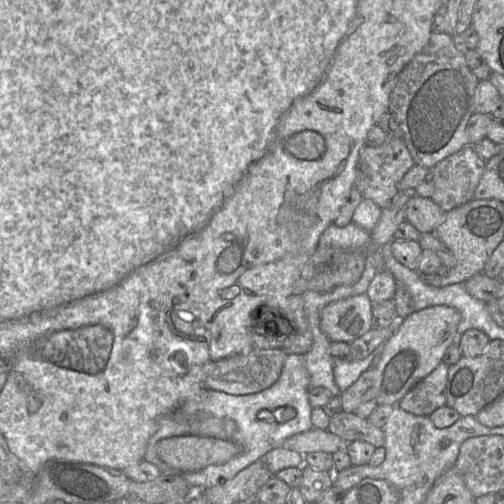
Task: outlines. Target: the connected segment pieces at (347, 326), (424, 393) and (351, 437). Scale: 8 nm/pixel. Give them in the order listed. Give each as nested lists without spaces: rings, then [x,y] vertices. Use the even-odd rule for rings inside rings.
[[[366,293],[326,305],[320,313],[320,328],[331,342],[350,343],[372,328],[372,303]]]
[[[441,362],[405,394],[398,407],[418,416],[429,416],[436,409],[446,406],[448,371],[449,366]]]
[[[341,411],[332,415],[328,431],[348,442],[362,440],[371,443],[376,448],[385,445],[383,429],[372,425],[368,419],[361,418],[354,412]]]

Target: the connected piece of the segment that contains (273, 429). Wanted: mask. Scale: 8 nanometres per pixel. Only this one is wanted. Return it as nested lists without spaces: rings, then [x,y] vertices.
[[[288,355],[280,377],[268,389],[247,395],[231,395],[222,391],[203,389],[192,400],[183,403],[181,414],[207,415],[216,418],[228,418],[236,423],[237,431],[233,442],[241,448],[241,453],[222,465],[210,465],[198,471],[182,472],[164,463],[157,454],[158,442],[170,437],[189,435],[189,423],[176,421],[172,415],[164,416],[155,434],[149,439],[144,460],[157,466],[161,475],[180,475],[194,489],[205,489],[233,479],[241,470],[260,460],[270,450],[281,447],[288,438],[309,431],[312,407],[309,402],[311,379],[307,371],[304,355]]]

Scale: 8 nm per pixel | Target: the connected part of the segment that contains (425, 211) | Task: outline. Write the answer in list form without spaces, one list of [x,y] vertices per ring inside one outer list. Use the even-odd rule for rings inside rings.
[[[414,194],[407,203],[405,220],[420,233],[431,233],[441,223],[445,214],[431,198]]]

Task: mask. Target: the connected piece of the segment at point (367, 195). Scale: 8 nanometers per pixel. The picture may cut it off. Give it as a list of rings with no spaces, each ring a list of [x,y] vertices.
[[[388,137],[380,146],[364,145],[359,152],[354,187],[365,199],[370,199],[381,209],[387,208],[399,192],[399,182],[415,162],[401,137]]]

